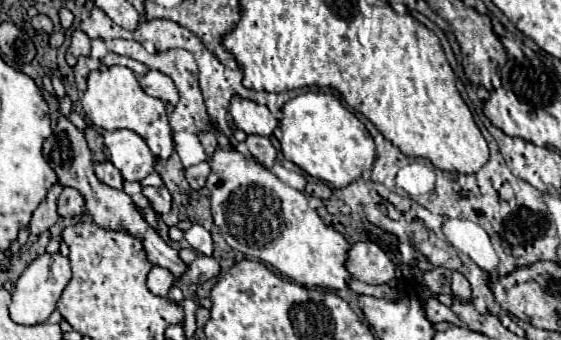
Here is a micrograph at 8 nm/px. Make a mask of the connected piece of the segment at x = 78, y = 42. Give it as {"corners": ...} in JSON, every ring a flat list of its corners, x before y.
{"corners":[[75,29,67,51,67,63,73,67,81,55,89,55,89,49,91,49,91,39,81,29]]}

